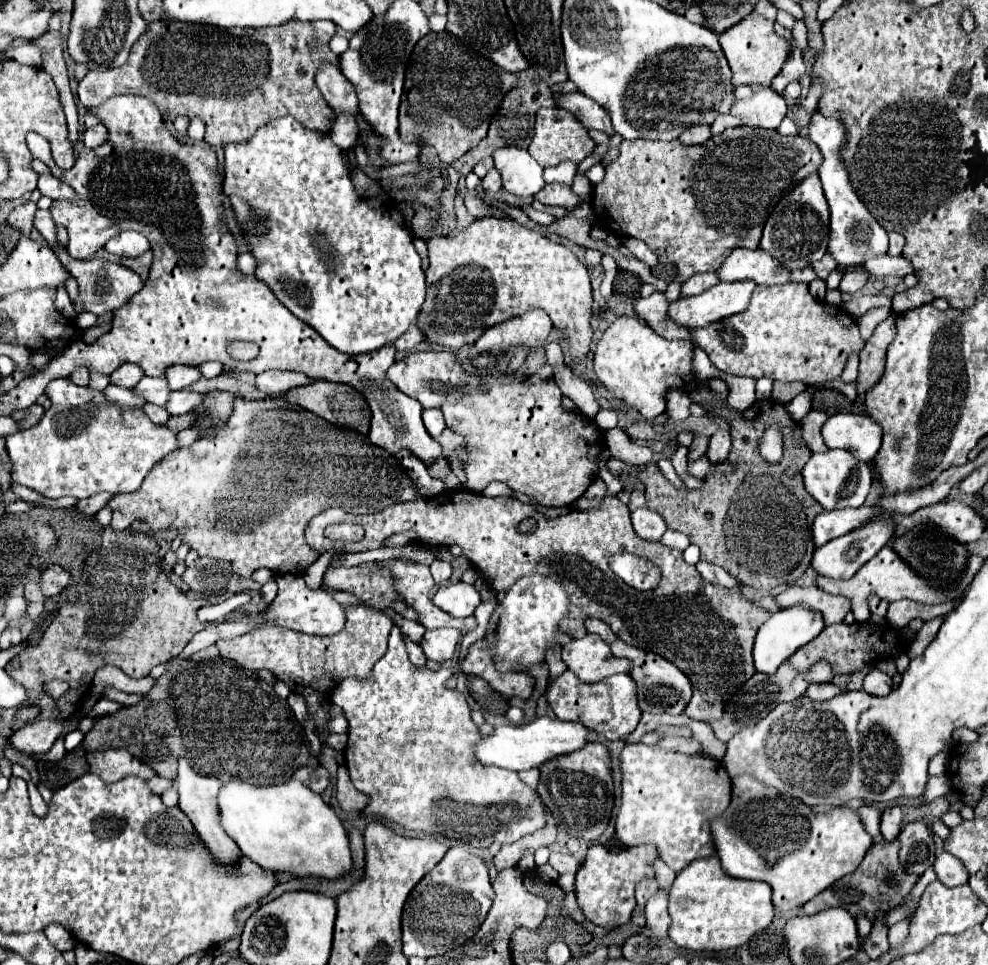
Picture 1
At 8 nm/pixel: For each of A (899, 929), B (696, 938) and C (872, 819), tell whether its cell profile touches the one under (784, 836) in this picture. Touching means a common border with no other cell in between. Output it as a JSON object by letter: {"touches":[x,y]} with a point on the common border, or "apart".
{"A":"apart","B":{"touches":[747,879]},"C":{"touches":[862,825]}}

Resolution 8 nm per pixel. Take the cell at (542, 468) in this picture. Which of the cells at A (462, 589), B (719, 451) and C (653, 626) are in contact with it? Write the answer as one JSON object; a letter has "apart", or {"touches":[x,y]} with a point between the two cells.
{"A":"apart","B":"apart","C":{"touches":[471,490]}}

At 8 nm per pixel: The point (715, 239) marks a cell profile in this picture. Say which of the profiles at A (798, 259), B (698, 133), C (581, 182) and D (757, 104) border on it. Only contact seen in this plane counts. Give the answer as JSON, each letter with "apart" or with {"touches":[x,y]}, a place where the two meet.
{"A":{"touches":[778,203]},"B":{"touches":[693,145]},"C":{"touches":[592,194]},"D":{"touches":[758,127]}}

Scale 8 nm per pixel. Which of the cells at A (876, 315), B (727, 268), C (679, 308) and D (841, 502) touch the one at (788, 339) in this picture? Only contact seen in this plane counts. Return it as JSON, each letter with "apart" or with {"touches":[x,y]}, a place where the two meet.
{"A":{"touches":[859,330]},"B":{"touches":[773,284]},"C":{"touches":[730,315]},"D":"apart"}

